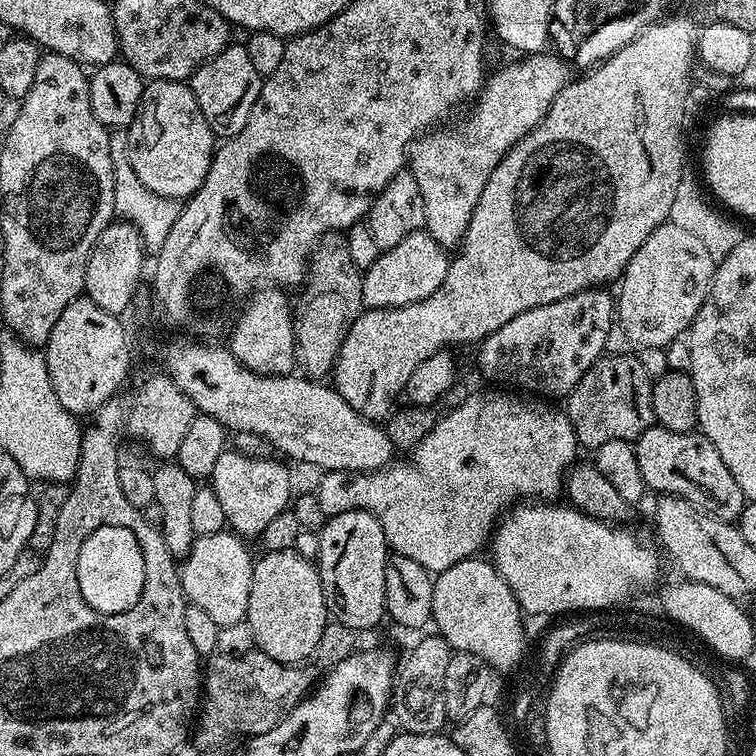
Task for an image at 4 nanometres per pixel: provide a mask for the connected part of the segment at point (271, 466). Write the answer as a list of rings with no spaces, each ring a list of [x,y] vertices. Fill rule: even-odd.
[[[228,450],[218,458],[218,462],[212,467],[210,487],[218,498],[218,506],[222,508],[227,527],[235,532],[237,537],[245,538],[244,536],[256,536],[259,532],[260,535],[267,533],[268,523],[285,511],[290,500],[288,491],[291,490],[292,484],[288,481],[287,470],[274,458],[247,457],[246,454],[238,451]]]

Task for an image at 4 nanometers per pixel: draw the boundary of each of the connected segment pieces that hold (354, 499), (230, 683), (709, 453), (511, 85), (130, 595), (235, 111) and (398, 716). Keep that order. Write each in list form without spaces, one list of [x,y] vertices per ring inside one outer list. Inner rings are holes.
[[[492,390],[496,392],[488,392],[485,396],[476,396],[469,394],[466,402],[462,402],[462,406],[447,409],[437,419],[432,430],[426,433],[420,439],[419,444],[414,449],[416,455],[416,464],[411,464],[408,460],[393,459],[378,468],[374,472],[365,472],[363,474],[349,475],[347,472],[329,472],[325,471],[324,476],[317,482],[314,488],[314,495],[318,498],[318,506],[322,506],[325,517],[337,516],[343,512],[347,512],[349,508],[363,508],[364,511],[371,514],[374,518],[378,518],[378,522],[382,526],[385,538],[388,539],[388,547],[395,555],[405,556],[406,558],[414,558],[414,562],[418,562],[427,572],[439,574],[446,571],[450,566],[454,566],[458,562],[475,557],[480,547],[489,543],[490,537],[497,527],[498,521],[502,514],[507,513],[517,502],[552,502],[557,499],[556,496],[561,495],[562,489],[566,484],[566,473],[572,467],[577,459],[578,445],[576,443],[576,435],[572,429],[572,423],[568,420],[567,411],[551,408],[551,403],[545,402],[540,398],[521,398],[516,394],[509,394],[504,390]]]
[[[330,620],[322,630],[310,662],[299,665],[278,663],[257,648],[238,654],[218,652],[210,656],[202,668],[200,702],[190,734],[192,743],[198,749],[211,751],[229,734],[249,737],[272,730],[317,683],[320,670],[332,668],[355,652],[356,636],[355,629]]]
[[[653,426],[635,440],[634,447],[642,478],[651,491],[653,488],[656,494],[680,496],[701,512],[707,512],[719,520],[739,521],[740,511],[746,503],[742,490],[738,482],[734,482],[734,474],[726,470],[722,454],[714,450],[712,443],[703,434],[695,431],[671,432]]]
[[[547,51],[525,55],[512,63],[500,66],[496,73],[485,79],[474,103],[472,113],[465,120],[457,122],[453,128],[437,126],[419,136],[410,145],[410,171],[418,182],[418,190],[422,190],[422,206],[424,207],[424,228],[445,249],[452,250],[463,241],[464,232],[468,228],[470,218],[474,214],[474,206],[490,178],[490,174],[502,162],[502,158],[526,134],[542,122],[546,110],[558,98],[558,94],[570,82],[568,68],[556,56],[548,56]]]
[[[126,522],[92,524],[92,608],[138,610],[144,602],[144,550]]]
[[[229,43],[216,56],[204,61],[190,77],[190,87],[206,122],[220,138],[236,136],[247,122],[254,102],[260,97],[262,78],[250,62],[243,43]]]
[[[439,634],[424,636],[404,658],[399,660],[398,669],[392,681],[390,716],[395,727],[410,734],[437,734],[446,724],[446,702],[442,681],[446,678],[446,666],[450,666],[453,648]]]

